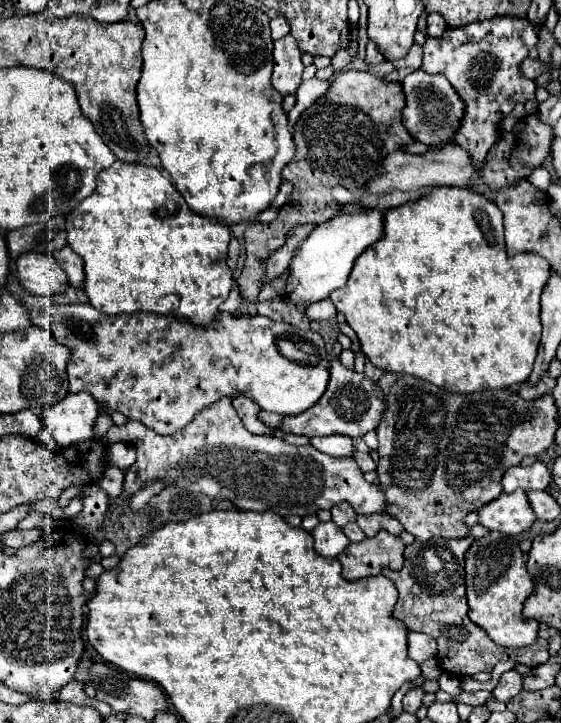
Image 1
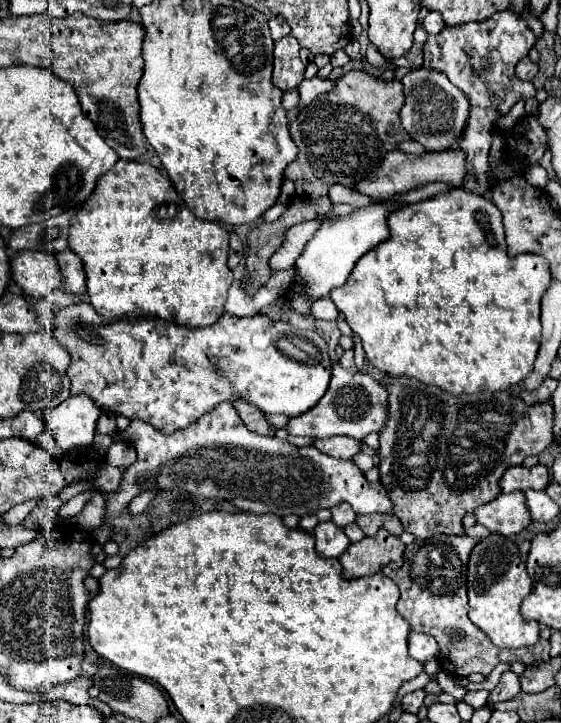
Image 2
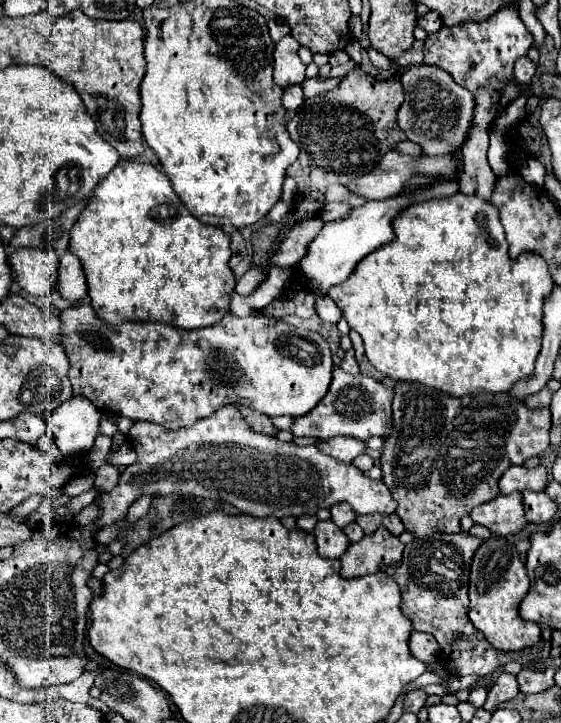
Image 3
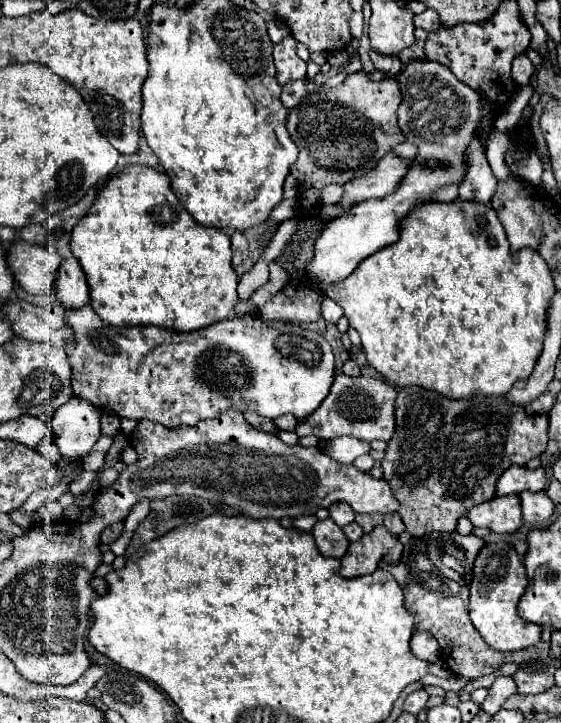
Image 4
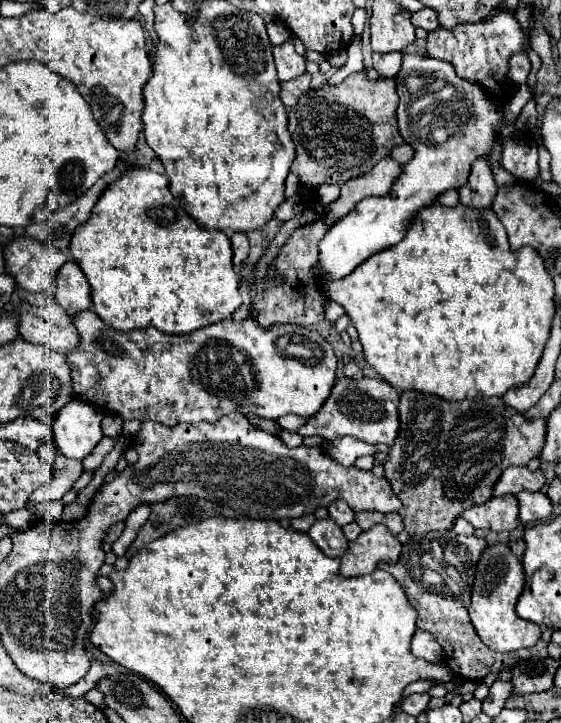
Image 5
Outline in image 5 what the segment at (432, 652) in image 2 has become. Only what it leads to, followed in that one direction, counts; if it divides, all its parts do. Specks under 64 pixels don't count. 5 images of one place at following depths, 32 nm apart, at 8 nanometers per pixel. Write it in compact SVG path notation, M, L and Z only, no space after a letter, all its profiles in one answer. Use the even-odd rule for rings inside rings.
M416 630L412 636L412 654L418 658L424 658L428 662L440 662L442 648L430 632Z

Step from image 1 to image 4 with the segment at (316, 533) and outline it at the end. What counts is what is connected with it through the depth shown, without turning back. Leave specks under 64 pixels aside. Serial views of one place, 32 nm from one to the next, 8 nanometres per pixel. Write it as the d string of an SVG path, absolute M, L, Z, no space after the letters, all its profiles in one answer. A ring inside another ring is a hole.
M330 518L328 520L318 520L312 536L316 540L316 546L322 556L326 558L342 558L344 552L348 550L348 538L344 536L342 528L336 526Z

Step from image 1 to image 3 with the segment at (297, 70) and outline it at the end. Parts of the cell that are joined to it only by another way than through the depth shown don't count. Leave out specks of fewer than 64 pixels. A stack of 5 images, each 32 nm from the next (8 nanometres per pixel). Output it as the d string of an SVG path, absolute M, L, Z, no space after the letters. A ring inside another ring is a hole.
M284 36L280 42L276 42L274 48L274 82L280 88L288 88L292 84L300 84L304 80L306 66L298 58L300 44L294 40L294 36Z

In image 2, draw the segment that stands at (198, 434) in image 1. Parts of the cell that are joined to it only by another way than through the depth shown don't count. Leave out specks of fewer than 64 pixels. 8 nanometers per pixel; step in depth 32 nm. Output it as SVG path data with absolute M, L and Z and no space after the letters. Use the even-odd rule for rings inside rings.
M232 402L216 404L212 412L174 434L162 434L140 420L132 420L126 430L118 432L122 440L134 446L138 460L124 470L120 490L106 494L106 518L122 514L136 494L150 488L186 490L228 500L242 512L272 512L276 516L316 514L320 508L332 508L340 502L348 502L356 514L392 510L384 486L368 482L354 460L338 460L314 446L298 448L276 436L248 432Z

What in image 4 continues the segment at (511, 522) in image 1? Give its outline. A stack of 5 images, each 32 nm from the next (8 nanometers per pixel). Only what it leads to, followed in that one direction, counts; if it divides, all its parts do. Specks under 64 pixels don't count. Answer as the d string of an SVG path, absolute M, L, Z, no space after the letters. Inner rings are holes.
M518 494L496 496L472 508L466 516L472 520L474 526L484 526L496 534L512 534L524 524Z

